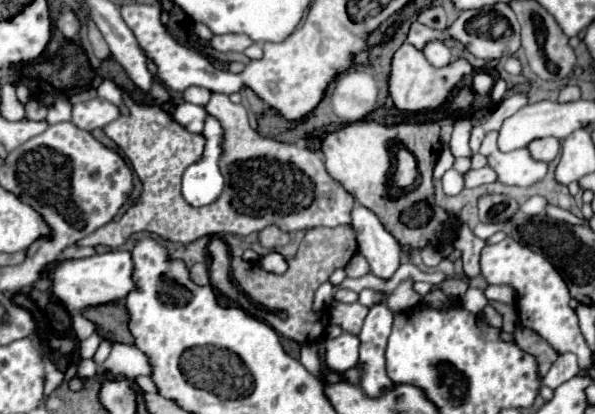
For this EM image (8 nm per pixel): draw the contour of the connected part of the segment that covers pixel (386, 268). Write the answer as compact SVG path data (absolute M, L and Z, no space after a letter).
M361 205L353 209L353 227L359 249L369 261L371 271L383 279L391 277L401 263L401 247L397 239L381 225L375 213Z

